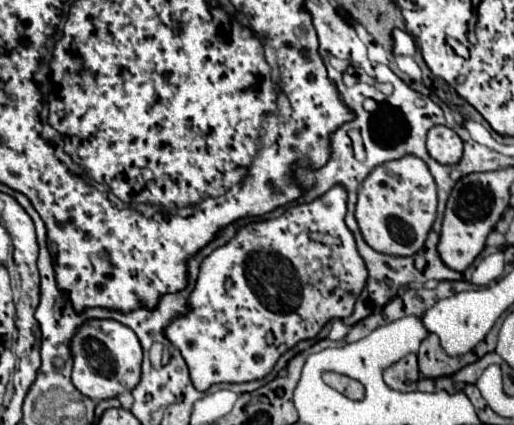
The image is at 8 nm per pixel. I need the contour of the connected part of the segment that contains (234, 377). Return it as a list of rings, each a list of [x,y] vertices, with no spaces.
[[[341,184],[307,204],[287,208],[279,218],[251,222],[237,230],[225,244],[213,250],[199,266],[199,278],[187,298],[187,314],[177,316],[163,332],[181,350],[193,386],[205,392],[217,382],[251,382],[265,378],[279,356],[297,342],[315,338],[331,318],[353,314],[355,296],[367,282],[367,268],[357,252],[353,232],[345,224],[347,192]]]

